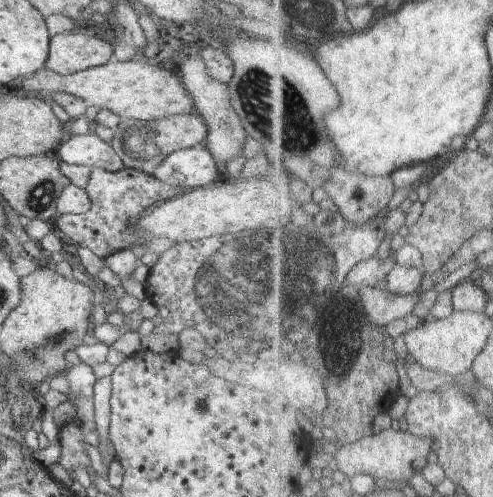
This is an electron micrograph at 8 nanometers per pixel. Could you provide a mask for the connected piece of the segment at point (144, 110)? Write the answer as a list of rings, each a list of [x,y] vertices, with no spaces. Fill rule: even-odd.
[[[112,59],[108,64],[81,70],[69,75],[57,74],[46,70],[50,76],[46,80],[46,90],[52,94],[66,92],[82,98],[87,106],[108,108],[121,119],[164,121],[173,116],[197,114],[192,98],[181,83],[180,77],[170,67],[153,65],[144,59],[126,61]]]

